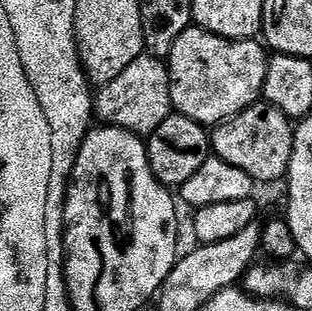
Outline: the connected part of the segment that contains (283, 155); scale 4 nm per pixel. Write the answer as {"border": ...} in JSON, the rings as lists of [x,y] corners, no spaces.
{"border":[[[255,104],[227,122],[219,122],[213,127],[212,150],[228,164],[248,172],[248,176],[252,176],[255,183],[281,183],[290,168],[294,132],[295,127],[284,112],[269,104]]]}

